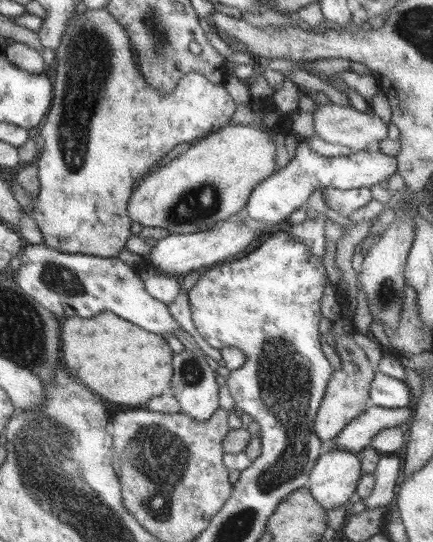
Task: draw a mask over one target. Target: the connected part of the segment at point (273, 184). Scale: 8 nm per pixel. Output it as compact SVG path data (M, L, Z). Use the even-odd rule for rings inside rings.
M299 142L292 159L253 189L243 209L244 216L276 228L280 221L288 219L293 210L306 207L307 199L314 190L321 190L322 187L338 190L370 188L382 184L398 171L396 157L383 154L377 148L353 151L348 156L326 158L314 153L309 142Z

